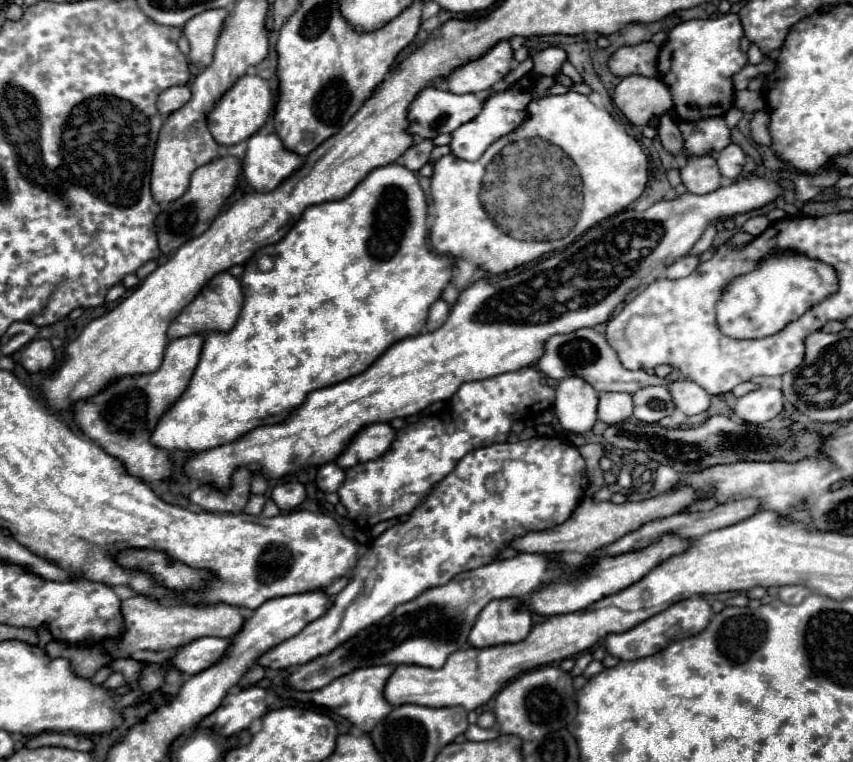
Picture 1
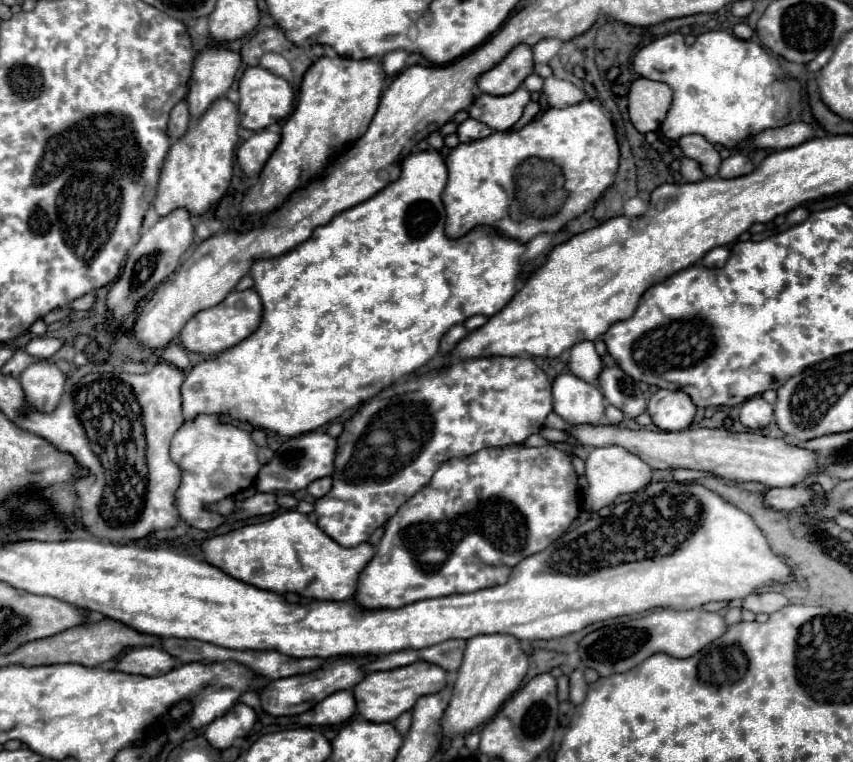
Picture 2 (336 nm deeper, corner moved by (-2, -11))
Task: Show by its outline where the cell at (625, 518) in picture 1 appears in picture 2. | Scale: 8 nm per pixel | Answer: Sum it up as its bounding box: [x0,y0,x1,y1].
[765,487,815,511]

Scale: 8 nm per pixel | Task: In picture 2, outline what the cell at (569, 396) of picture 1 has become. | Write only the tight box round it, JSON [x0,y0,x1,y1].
[553,373,605,425]

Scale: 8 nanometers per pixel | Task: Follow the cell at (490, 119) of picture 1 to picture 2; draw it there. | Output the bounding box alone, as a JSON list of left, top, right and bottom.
[457,119,493,143]

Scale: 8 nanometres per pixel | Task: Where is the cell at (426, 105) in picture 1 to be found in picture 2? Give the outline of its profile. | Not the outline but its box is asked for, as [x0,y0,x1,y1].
[471,87,531,131]

